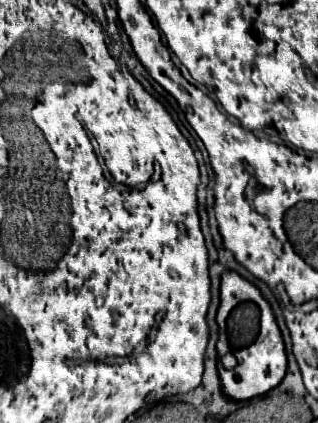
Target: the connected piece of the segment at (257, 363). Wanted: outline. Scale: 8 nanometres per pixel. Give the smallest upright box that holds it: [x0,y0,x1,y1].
[215,271,287,401]

